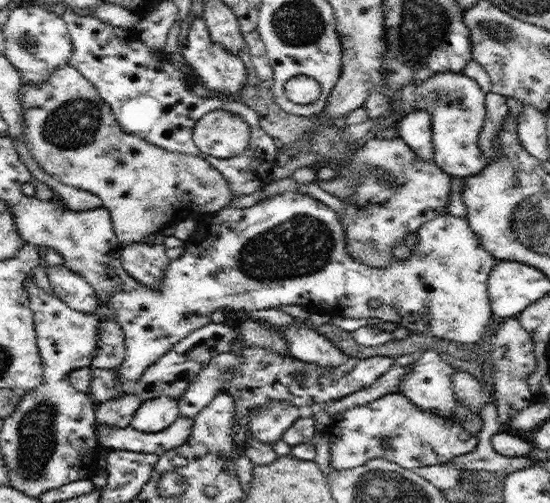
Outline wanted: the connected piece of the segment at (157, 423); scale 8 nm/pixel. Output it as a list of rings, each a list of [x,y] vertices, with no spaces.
[[[160,395],[158,398],[146,400],[134,413],[131,426],[144,433],[165,430],[178,419],[178,399]]]

